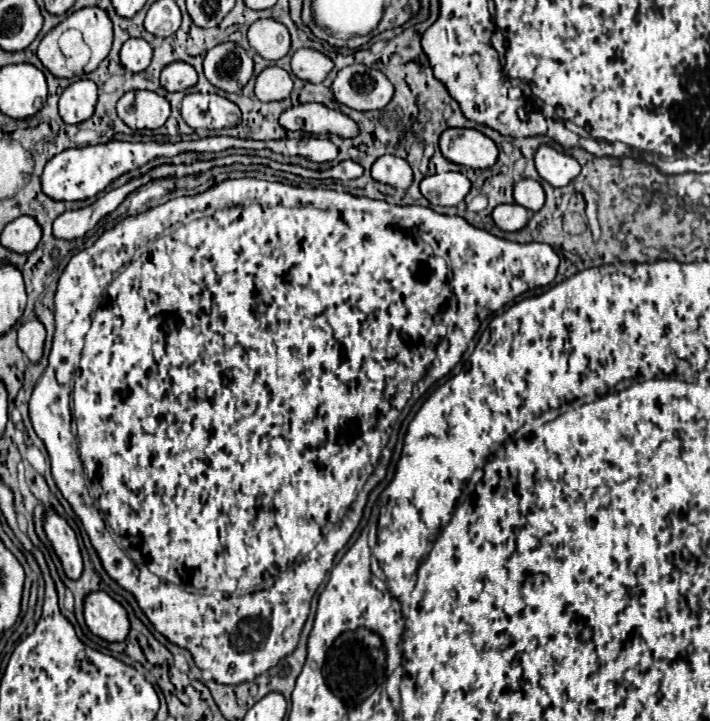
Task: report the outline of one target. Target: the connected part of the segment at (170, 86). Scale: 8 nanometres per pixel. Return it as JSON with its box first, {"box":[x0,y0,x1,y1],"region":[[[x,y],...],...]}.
{"box":[160,61,198,91],"region":[[[172,61],[162,69],[160,83],[166,91],[182,91],[188,87],[194,87],[198,81],[198,75],[192,65],[186,61]]]}

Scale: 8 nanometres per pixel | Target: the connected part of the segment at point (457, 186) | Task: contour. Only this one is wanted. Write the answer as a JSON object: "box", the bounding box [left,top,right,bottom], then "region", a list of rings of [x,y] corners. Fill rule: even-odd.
{"box":[420,171,470,205],"region":[[[458,171],[438,173],[424,177],[420,181],[420,191],[432,205],[458,205],[470,191],[470,179]]]}

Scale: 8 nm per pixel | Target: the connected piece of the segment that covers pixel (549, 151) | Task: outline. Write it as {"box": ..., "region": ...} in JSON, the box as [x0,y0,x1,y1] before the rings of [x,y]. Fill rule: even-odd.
{"box":[534,145,580,187],"region":[[[550,145],[538,147],[534,155],[534,163],[540,177],[546,179],[554,187],[568,185],[580,173],[580,163],[572,155],[560,153]]]}

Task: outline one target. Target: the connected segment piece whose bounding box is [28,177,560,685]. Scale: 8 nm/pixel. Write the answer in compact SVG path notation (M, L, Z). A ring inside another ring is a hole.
M254 177L226 179L226 181L216 183L208 191L202 191L202 193L196 193L196 195L176 197L176 199L170 199L170 201L166 201L162 205L152 207L152 209L146 209L144 213L122 219L112 229L104 231L92 247L82 249L80 253L76 253L68 261L64 273L58 279L58 287L56 287L54 297L55 331L50 357L48 357L48 367L42 373L42 377L38 379L38 383L34 385L34 391L32 391L32 397L30 397L30 403L28 403L30 421L34 425L36 435L44 441L44 447L46 447L46 451L50 455L50 461L54 465L54 481L56 481L60 493L64 495L64 499L72 505L74 513L80 517L80 521L82 521L82 525L84 525L84 529L86 529L86 533L88 533L88 537L92 541L92 547L100 555L100 561L102 561L106 573L120 587L124 587L126 591L130 591L136 597L138 605L142 607L146 617L152 621L156 631L160 631L164 637L168 637L168 641L176 643L178 647L188 649L194 655L196 667L200 667L202 671L210 671L216 683L238 685L238 683L244 683L244 681L252 681L258 675L262 675L264 671L272 669L276 663L280 663L280 659L288 657L296 649L302 627L304 627L304 623L308 619L308 613L310 613L310 601L312 601L314 593L324 583L326 573L332 569L336 553L348 543L350 535L358 527L360 519L362 519L362 511L364 511L368 495L370 495L370 489L376 483L380 483L380 479L384 479L384 477L374 477L374 467L376 467L376 463L380 463L382 449L386 447L386 443L390 439L392 423L398 419L404 405L408 405L408 399L410 397L420 397L430 385L434 385L438 379L442 379L460 361L462 353L466 351L468 343L474 339L476 331L480 329L480 323L486 317L490 317L492 313L496 313L498 309L502 309L506 303L514 301L518 295L526 293L528 289L534 289L536 285L540 287L540 285L552 283L554 277L556 277L558 265L560 265L560 257L546 243L512 243L508 239L494 237L492 233L470 225L460 215L452 215L452 217L442 215L442 213L436 213L432 207L390 205L386 201L368 199L368 197L356 197L356 195L350 195L350 193L338 193L338 191L328 191L328 189L302 189L302 187L294 187L294 185L288 185L288 183L262 181L262 179L254 179ZM444 251L448 251L448 259L450 259L450 265L452 265L452 277L448 273L448 259L444 257ZM71 379L74 379L72 399L74 399L74 417L76 417L76 425L78 425L78 439L70 431L70 417L72 417L72 413L70 413Z

